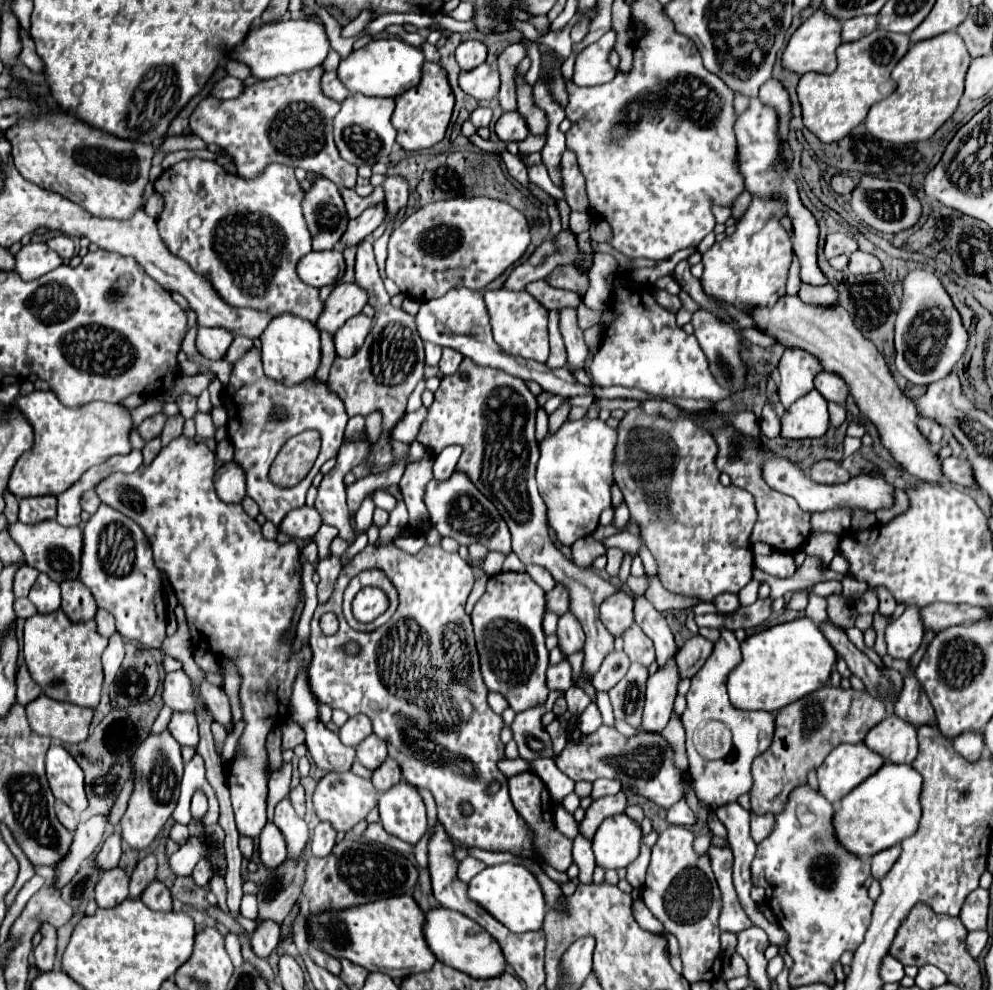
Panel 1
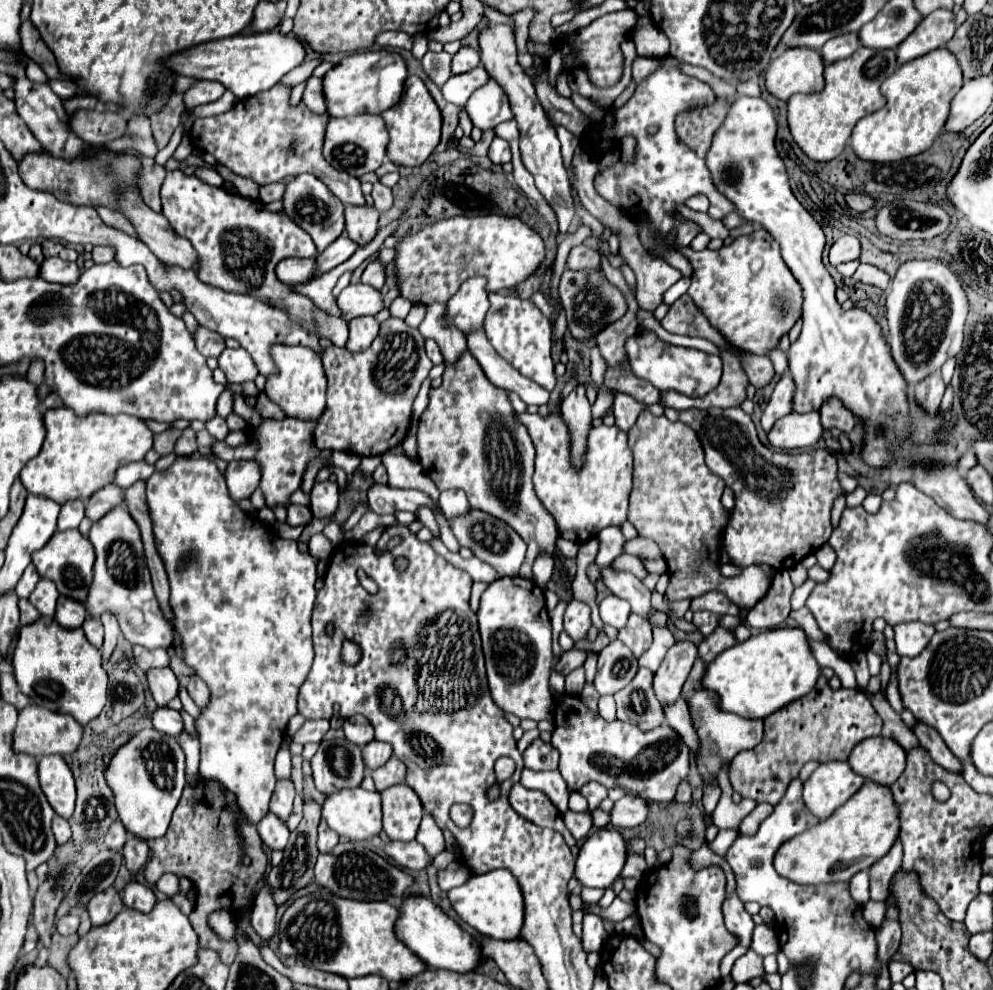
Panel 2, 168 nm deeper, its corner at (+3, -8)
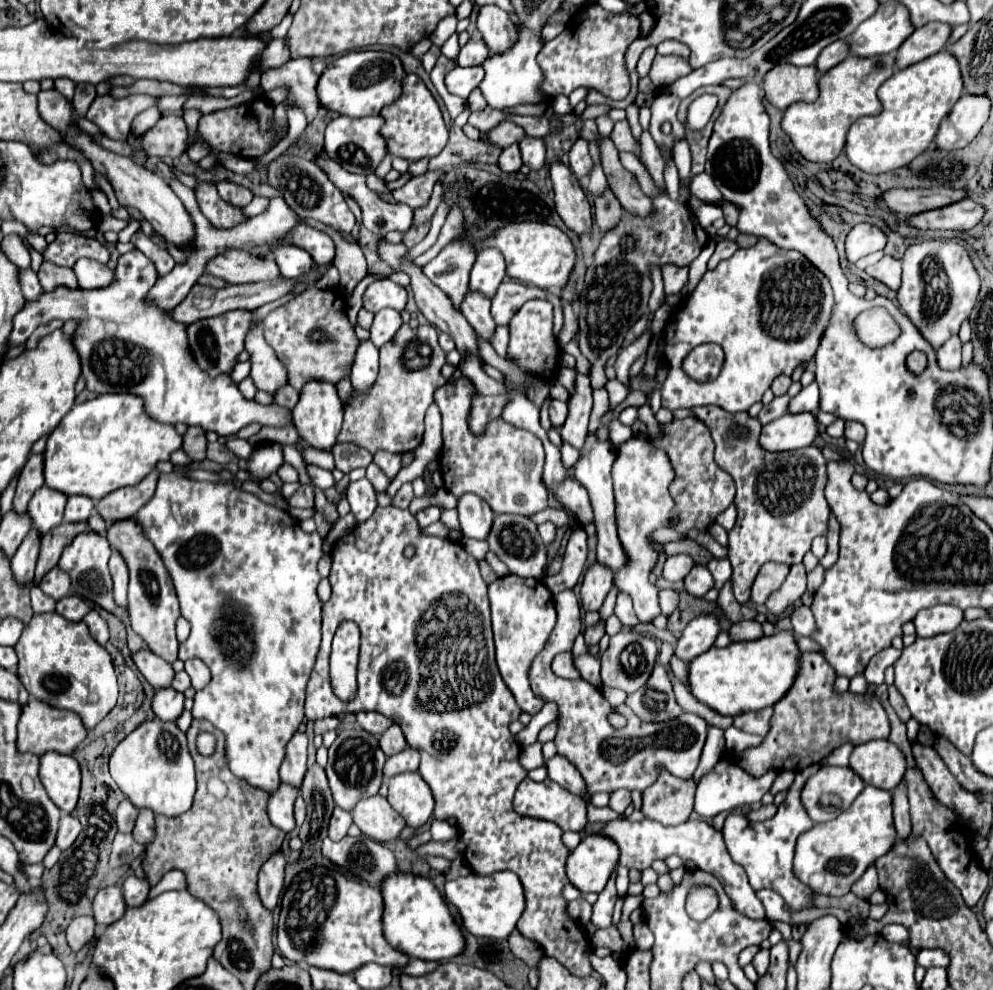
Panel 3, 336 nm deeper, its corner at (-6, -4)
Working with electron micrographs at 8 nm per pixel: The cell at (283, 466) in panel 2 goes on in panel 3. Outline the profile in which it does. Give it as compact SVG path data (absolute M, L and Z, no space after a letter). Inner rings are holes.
M284 463L284 465L278 469L278 475L280 475L280 479L282 479L284 483L298 483L298 471L296 471L292 465L288 465L288 463Z

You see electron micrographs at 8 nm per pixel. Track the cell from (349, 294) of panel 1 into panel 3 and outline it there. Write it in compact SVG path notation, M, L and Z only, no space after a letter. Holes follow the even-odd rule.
M390 279L374 281L364 293L364 307L372 313L378 313L384 307L404 311L406 303L408 303L408 291Z

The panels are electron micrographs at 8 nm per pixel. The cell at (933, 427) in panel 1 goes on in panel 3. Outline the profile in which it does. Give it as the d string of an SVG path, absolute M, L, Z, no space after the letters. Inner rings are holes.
M952 335L936 353L938 353L938 365L942 365L942 369L958 369L960 365L960 351L962 351L962 341L958 335Z

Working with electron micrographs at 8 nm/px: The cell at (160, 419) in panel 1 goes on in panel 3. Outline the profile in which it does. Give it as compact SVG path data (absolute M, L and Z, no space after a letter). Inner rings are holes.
M190 427L188 433L184 435L184 445L182 449L194 459L194 461L204 461L206 459L206 431L202 427Z

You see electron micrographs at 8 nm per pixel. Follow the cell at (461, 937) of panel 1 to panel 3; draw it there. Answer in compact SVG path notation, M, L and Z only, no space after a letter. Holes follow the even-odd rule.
M390 873L380 883L384 913L382 913L382 933L386 941L414 959L426 961L446 961L464 949L464 937L460 927L454 923L446 901L440 897L438 889L430 879L412 873Z

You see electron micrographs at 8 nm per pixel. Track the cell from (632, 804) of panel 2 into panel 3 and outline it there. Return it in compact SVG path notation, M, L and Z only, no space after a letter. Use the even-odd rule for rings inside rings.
M660 767L658 781L644 791L642 811L648 819L654 819L662 825L680 825L688 821L694 809L696 781L680 779Z

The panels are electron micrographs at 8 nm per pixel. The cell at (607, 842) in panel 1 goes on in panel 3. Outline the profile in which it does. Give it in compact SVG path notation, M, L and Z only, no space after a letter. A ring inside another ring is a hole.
M586 835L566 861L566 875L580 893L600 893L618 865L618 847L608 837Z

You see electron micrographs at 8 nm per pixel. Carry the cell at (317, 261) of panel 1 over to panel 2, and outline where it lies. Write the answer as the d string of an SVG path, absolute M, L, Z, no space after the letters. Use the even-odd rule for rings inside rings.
M285 259L275 269L277 279L285 285L305 285L317 277L315 259Z

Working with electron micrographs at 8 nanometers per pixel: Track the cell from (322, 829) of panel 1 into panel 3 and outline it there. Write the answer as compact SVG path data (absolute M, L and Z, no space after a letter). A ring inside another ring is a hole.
M340 807L334 809L334 815L330 819L330 827L328 827L328 837L332 841L340 841L346 837L348 833L348 827L352 825L352 815Z

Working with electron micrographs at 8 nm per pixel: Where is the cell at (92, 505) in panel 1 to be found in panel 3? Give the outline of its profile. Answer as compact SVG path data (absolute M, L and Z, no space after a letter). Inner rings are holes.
M154 471L154 473L146 475L138 485L134 485L130 489L118 489L118 491L106 495L104 499L100 499L96 503L96 511L102 515L106 525L112 525L122 519L134 519L138 509L144 507L152 499L158 477L160 477L160 471Z

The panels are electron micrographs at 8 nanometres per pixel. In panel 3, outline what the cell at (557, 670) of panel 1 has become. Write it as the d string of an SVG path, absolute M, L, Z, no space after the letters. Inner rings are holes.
M600 619L596 625L584 629L584 637L586 637L586 643L588 643L588 645L594 645L594 643L598 643L598 641L602 639L602 635L604 635L604 625L606 625L606 621Z

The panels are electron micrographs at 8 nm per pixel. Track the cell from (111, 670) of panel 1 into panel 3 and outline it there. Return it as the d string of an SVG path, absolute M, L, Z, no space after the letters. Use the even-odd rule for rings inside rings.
M112 551L110 557L110 573L114 579L114 599L118 601L118 605L126 607L126 589L128 589L128 567L124 557L118 551Z

